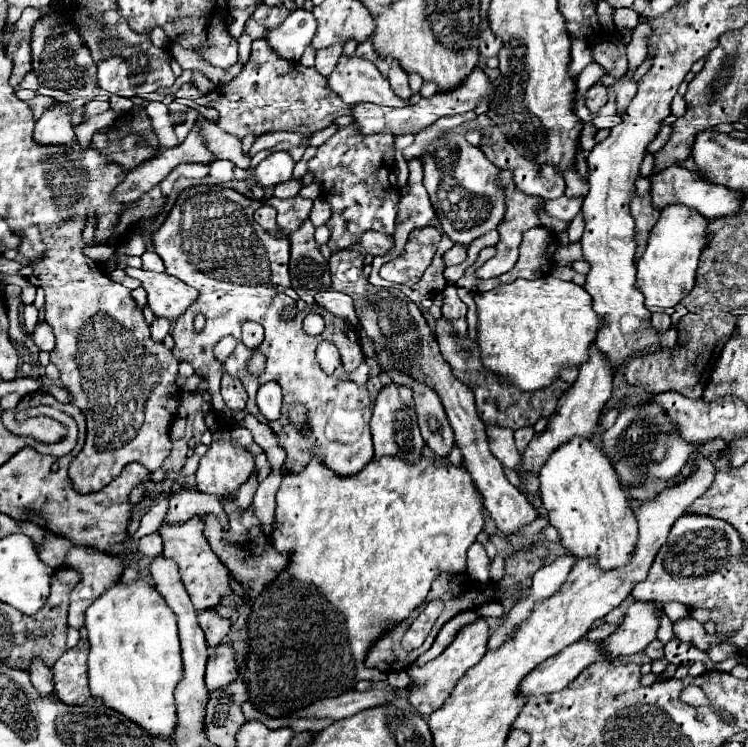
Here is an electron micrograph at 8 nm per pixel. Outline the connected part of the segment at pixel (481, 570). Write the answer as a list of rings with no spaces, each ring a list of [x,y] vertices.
[[[475,542],[471,548],[469,548],[469,558],[467,558],[467,574],[481,582],[481,584],[487,584],[489,582],[489,558],[485,554],[485,548],[483,544]]]

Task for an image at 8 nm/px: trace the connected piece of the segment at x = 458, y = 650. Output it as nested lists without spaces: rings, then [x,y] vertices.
[[[479,616],[473,624],[463,626],[463,628],[455,634],[453,642],[445,648],[445,652],[443,652],[441,656],[437,656],[435,660],[427,662],[425,666],[421,666],[421,668],[417,668],[417,670],[407,670],[409,676],[411,676],[411,680],[413,680],[415,684],[421,682],[421,684],[425,686],[425,688],[413,688],[413,692],[409,692],[409,702],[415,706],[415,710],[417,710],[421,716],[429,716],[431,712],[435,712],[437,708],[441,708],[441,706],[445,704],[445,700],[451,696],[451,692],[453,692],[457,680],[459,680],[471,666],[475,666],[475,664],[483,658],[483,654],[487,652],[487,650],[485,650],[487,638],[489,638],[489,626],[487,626],[485,618]]]

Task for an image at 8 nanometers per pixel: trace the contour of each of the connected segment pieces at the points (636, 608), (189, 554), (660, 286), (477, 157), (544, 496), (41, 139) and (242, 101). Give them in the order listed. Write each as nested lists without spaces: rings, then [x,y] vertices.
[[[633,602],[625,614],[623,624],[605,642],[605,656],[629,656],[645,650],[645,646],[657,636],[663,610],[655,602]]]
[[[193,516],[183,524],[161,524],[157,530],[157,534],[163,538],[163,546],[165,546],[163,556],[177,562],[181,580],[193,600],[195,610],[207,610],[215,602],[219,604],[219,600],[231,590],[229,588],[229,570],[209,548],[209,542],[203,536],[203,528],[205,528],[203,518]]]
[[[663,208],[657,224],[649,234],[645,254],[637,262],[637,290],[645,296],[645,308],[673,308],[677,306],[695,286],[695,270],[699,254],[705,246],[707,218],[691,208]]]
[[[451,132],[433,140],[423,154],[423,170],[423,184],[429,192],[429,200],[441,228],[453,242],[467,248],[471,240],[497,228],[497,224],[503,220],[505,190],[497,184],[501,170],[489,158],[485,158],[477,146],[471,146],[465,136]]]
[[[575,436],[551,452],[539,472],[541,500],[551,526],[557,528],[561,544],[577,558],[595,556],[603,570],[629,562],[637,542],[637,522],[629,512],[627,496],[617,484],[617,474],[605,452],[591,440]]]
[[[75,98],[71,102],[49,104],[41,114],[41,122],[35,122],[33,138],[39,144],[73,144],[75,132],[71,116],[89,101],[89,98]]]
[[[265,38],[253,40],[249,62],[237,78],[215,86],[213,92],[197,98],[195,102],[203,108],[215,108],[219,112],[217,126],[239,140],[247,134],[257,138],[275,130],[291,130],[311,136],[313,132],[327,128],[335,118],[343,116],[345,108],[351,108],[349,104],[341,104],[341,100],[329,92],[325,76],[321,76],[315,68],[305,68],[297,62],[281,58]]]

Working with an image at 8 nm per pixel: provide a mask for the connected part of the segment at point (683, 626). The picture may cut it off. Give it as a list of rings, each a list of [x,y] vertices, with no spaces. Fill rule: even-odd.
[[[683,618],[683,620],[675,622],[675,624],[673,624],[673,632],[675,632],[675,636],[677,636],[679,640],[683,640],[683,642],[687,642],[687,644],[693,644],[693,646],[699,648],[699,650],[709,650],[711,646],[725,642],[730,636],[718,635],[717,633],[707,634],[705,628],[703,628],[703,624],[697,622],[697,620],[693,620],[693,618]]]

